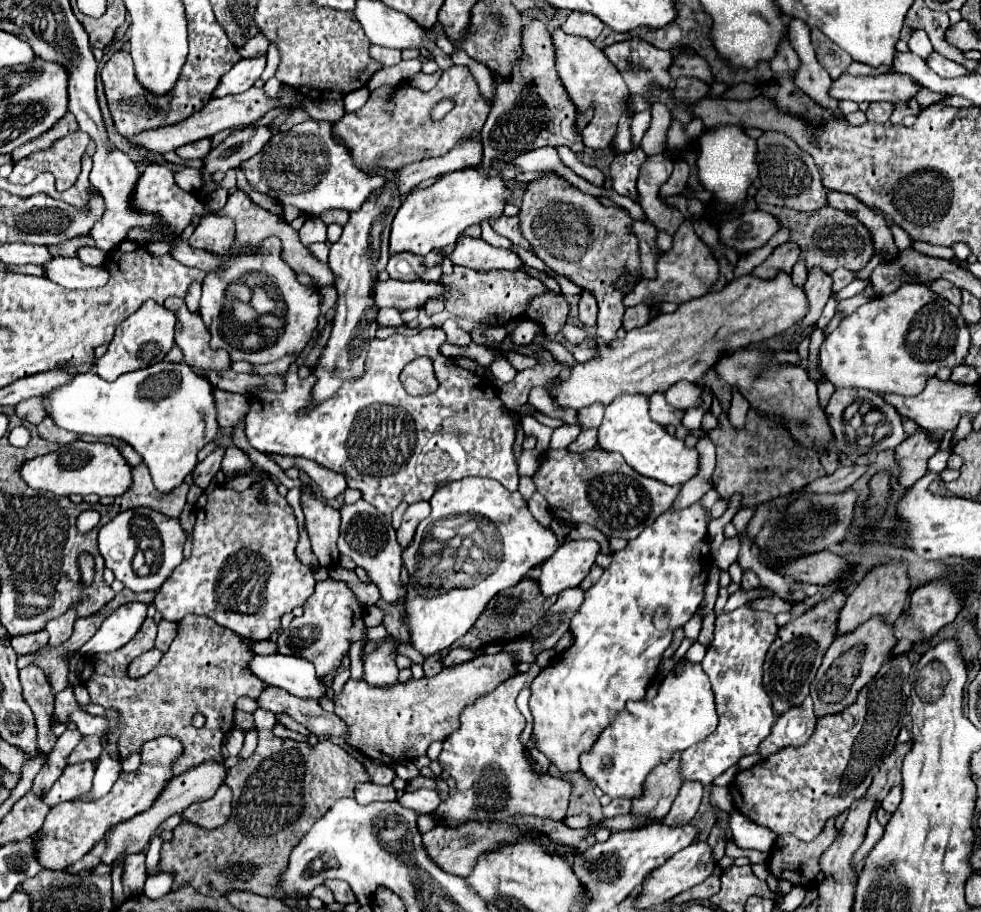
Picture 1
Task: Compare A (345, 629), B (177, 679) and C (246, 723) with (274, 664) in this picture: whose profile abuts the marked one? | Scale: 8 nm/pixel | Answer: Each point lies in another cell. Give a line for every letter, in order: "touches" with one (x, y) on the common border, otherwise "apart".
A: touches (304, 659)
B: touches (253, 673)
C: apart

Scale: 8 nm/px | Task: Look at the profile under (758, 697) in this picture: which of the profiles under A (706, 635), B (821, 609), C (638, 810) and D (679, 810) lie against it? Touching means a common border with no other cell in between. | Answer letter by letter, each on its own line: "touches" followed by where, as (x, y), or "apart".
A: touches (713, 631)
B: touches (762, 676)
C: touches (678, 768)
D: touches (694, 781)

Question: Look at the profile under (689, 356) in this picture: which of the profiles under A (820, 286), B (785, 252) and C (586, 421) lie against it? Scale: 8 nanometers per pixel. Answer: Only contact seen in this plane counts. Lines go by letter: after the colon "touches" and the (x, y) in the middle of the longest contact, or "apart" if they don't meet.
A: touches (807, 307)
B: touches (772, 276)
C: touches (591, 405)

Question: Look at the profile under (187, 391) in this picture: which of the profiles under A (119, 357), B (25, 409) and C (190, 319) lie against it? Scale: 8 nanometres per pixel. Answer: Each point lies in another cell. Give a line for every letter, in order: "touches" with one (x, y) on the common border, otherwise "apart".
A: touches (126, 372)
B: touches (43, 407)
C: touches (189, 365)

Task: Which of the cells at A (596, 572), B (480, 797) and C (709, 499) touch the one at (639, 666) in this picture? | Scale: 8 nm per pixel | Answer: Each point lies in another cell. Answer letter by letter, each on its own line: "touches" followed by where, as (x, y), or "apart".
A: touches (595, 581)
B: touches (535, 677)
C: touches (704, 511)

